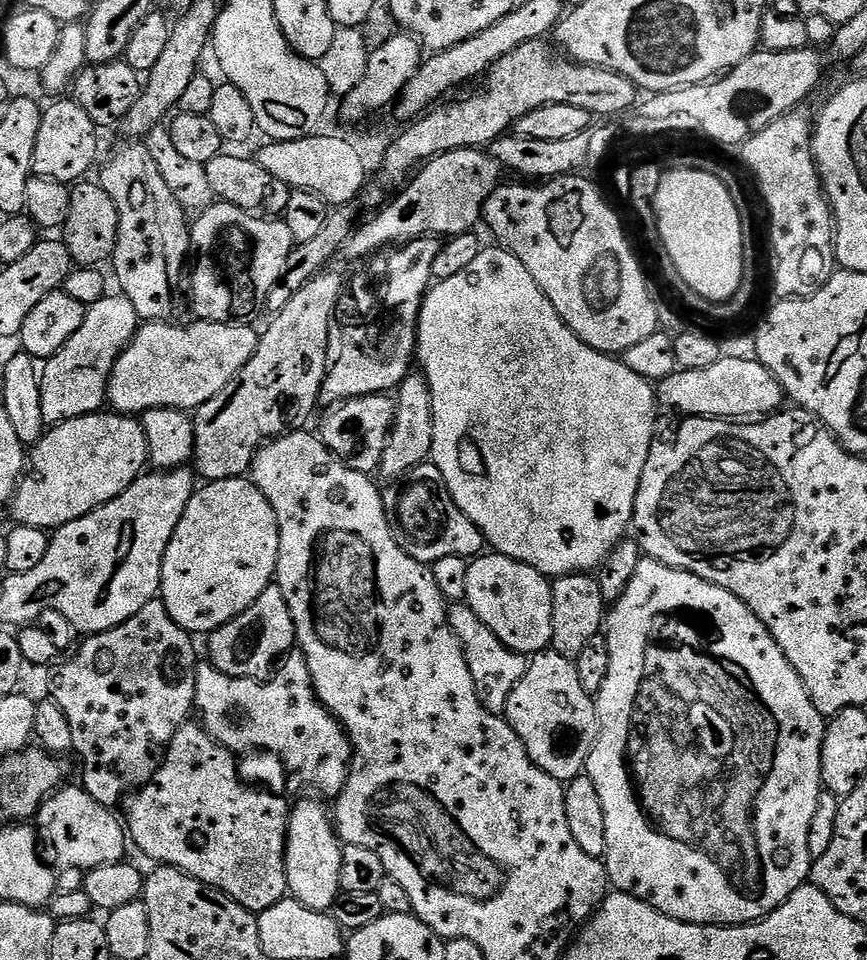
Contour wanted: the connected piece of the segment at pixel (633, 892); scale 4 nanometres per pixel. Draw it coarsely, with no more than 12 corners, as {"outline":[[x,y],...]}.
{"outline":[[641,559],[586,774],[615,891],[754,924],[809,879],[826,718]]}

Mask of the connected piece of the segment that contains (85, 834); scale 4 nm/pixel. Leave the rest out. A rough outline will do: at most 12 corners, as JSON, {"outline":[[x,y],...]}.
{"outline":[[61,787],[34,817],[53,869],[118,864],[130,848],[113,809]]}

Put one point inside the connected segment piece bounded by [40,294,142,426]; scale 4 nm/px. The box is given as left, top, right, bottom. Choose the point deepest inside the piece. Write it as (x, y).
(74, 382)

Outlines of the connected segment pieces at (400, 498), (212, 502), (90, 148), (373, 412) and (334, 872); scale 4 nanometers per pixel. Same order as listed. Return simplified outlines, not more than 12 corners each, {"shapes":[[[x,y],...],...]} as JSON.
{"shapes":[[[435,464],[383,493],[390,530],[419,564],[475,558],[484,535]],[[248,478],[190,498],[162,562],[178,626],[211,634],[273,583],[278,518]],[[71,98],[43,109],[32,175],[66,185],[96,160],[96,123]],[[393,397],[335,405],[318,432],[356,472],[379,469]],[[300,800],[284,869],[295,903],[328,912],[340,895],[333,817]]]}

